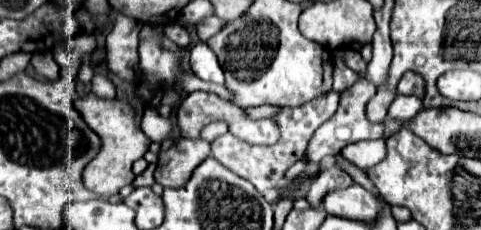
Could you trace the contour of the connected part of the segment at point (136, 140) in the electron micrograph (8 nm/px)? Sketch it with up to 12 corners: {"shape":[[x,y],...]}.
{"shape":[[78,97],[76,109],[102,139],[84,169],[98,195],[134,181],[132,163],[150,139],[128,101]]}

